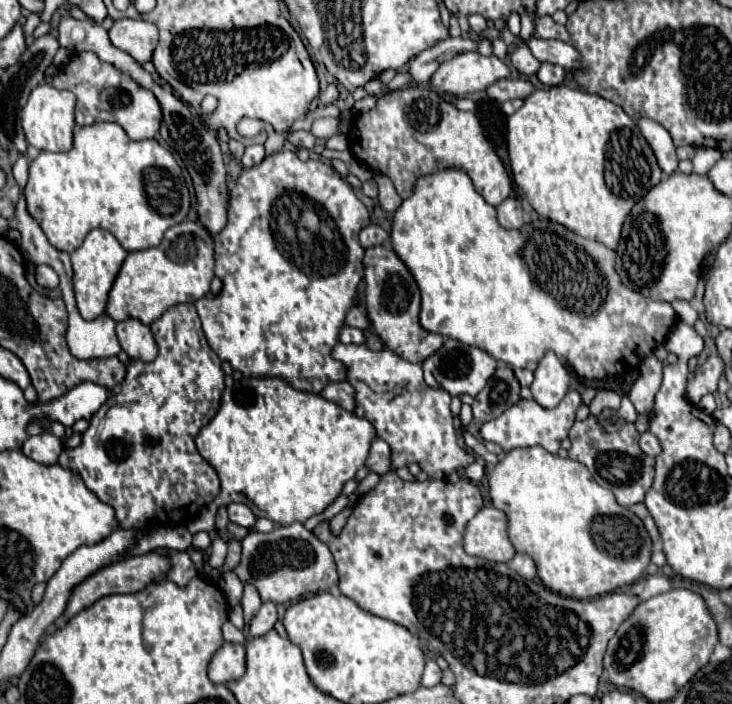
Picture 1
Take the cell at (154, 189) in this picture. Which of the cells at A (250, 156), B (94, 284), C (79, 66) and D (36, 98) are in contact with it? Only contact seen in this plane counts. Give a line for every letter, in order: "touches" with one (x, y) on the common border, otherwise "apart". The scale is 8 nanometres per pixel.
A: apart
B: touches (105, 230)
C: touches (121, 126)
D: touches (61, 151)

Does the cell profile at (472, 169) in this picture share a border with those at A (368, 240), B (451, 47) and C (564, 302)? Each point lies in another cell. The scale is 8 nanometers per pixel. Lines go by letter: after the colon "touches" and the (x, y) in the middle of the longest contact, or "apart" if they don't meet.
A: apart
B: touches (419, 85)
C: touches (461, 170)

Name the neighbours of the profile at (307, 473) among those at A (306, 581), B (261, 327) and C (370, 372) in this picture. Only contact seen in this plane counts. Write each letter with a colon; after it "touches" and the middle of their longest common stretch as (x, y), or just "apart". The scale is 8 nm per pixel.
A: touches (291, 523)
B: touches (285, 382)
C: touches (367, 420)

